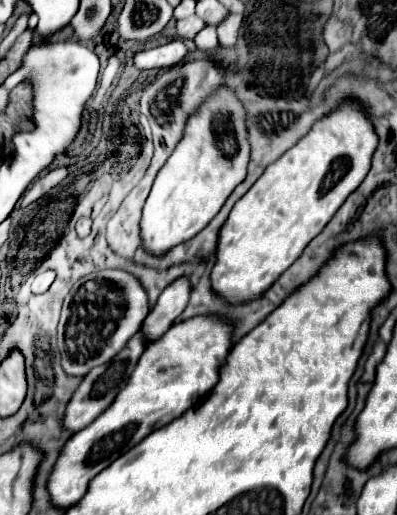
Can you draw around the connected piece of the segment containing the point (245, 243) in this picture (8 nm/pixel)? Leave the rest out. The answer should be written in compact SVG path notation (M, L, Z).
M351 101L341 105L335 113L319 119L295 147L271 163L253 183L253 187L233 205L227 221L219 229L215 265L209 275L213 293L217 293L229 305L243 305L247 301L259 299L279 279L279 275L299 259L307 243L323 231L347 195L361 185L367 169L371 167L375 141L377 137L375 129L371 129L369 117L363 113L359 103Z

